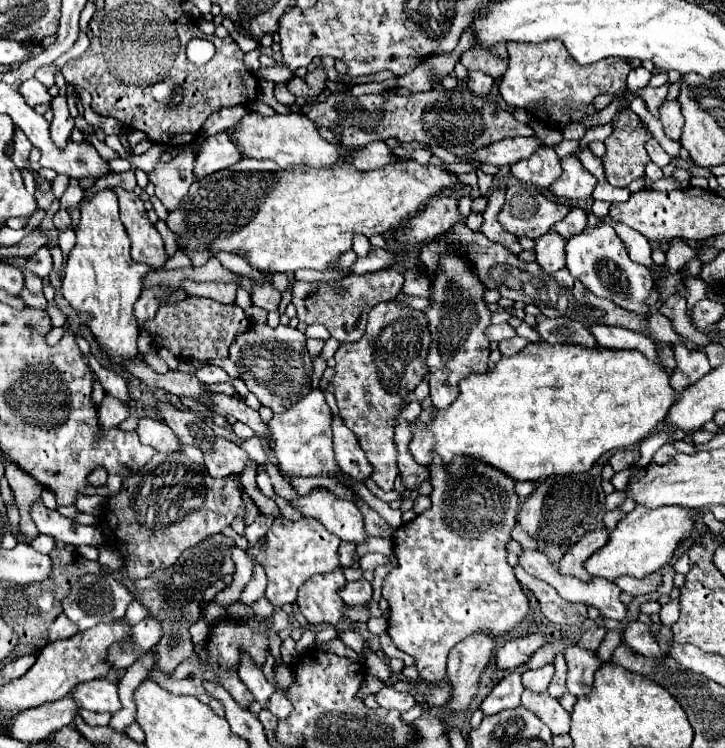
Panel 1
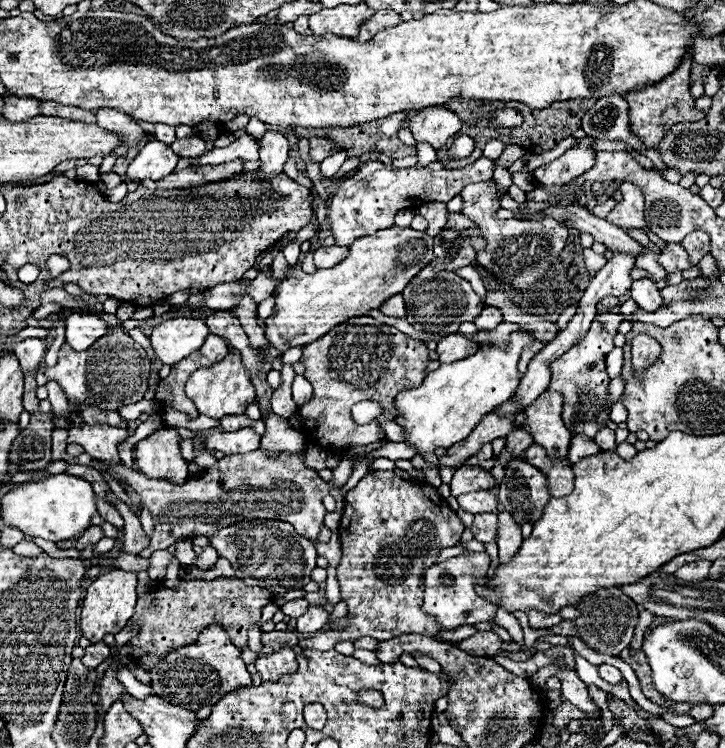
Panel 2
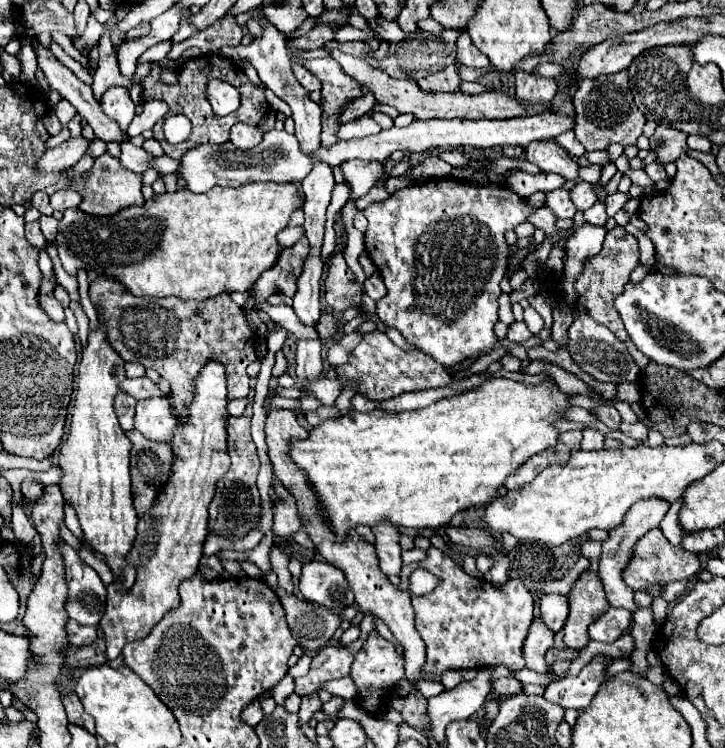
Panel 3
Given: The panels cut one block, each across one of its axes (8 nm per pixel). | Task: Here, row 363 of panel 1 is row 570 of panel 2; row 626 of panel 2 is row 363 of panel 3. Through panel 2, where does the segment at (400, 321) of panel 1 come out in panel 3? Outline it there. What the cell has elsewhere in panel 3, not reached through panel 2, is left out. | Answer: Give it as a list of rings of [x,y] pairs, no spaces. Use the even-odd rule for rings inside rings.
[[[384,332],[364,334],[364,340],[352,350],[348,362],[344,366],[338,366],[336,372],[342,384],[358,382],[358,392],[370,400],[388,400],[410,390],[446,386],[453,379],[453,376],[446,374],[444,368],[440,368],[440,364],[436,364],[436,360],[432,360],[432,356],[424,356],[424,352],[404,352]]]

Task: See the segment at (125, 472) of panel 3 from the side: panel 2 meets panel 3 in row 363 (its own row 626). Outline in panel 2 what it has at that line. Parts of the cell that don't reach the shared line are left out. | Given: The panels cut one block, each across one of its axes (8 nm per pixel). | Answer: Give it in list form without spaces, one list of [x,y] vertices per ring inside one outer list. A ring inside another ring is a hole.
[[[110,570],[102,576],[98,576],[86,590],[86,598],[82,602],[80,612],[80,630],[82,634],[94,644],[104,638],[104,634],[116,634],[120,632],[126,622],[134,614],[136,604],[136,572],[124,572],[124,570]]]

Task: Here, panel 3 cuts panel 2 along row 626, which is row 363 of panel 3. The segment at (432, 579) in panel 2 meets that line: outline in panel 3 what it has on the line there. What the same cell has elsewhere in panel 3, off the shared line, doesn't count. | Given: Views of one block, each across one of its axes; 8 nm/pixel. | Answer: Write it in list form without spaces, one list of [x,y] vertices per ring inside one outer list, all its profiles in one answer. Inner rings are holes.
[[[450,176],[410,184],[386,200],[366,206],[366,254],[378,268],[388,290],[388,294],[378,300],[378,318],[386,326],[400,330],[410,344],[430,354],[446,368],[478,356],[484,348],[492,348],[498,342],[494,336],[494,324],[498,322],[498,284],[508,266],[508,244],[504,234],[522,224],[532,212],[534,206],[508,190],[506,184],[474,184]]]

